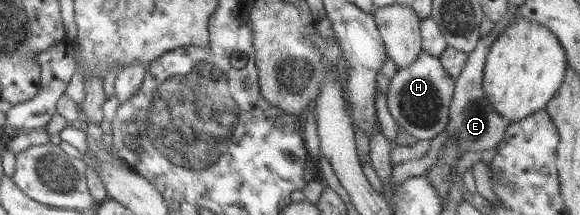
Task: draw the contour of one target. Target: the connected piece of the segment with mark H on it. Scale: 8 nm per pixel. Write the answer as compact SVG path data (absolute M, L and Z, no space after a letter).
M424 50L408 67L397 69L386 89L386 104L390 116L401 130L416 140L434 140L448 125L448 107L452 100L455 81L444 69L440 60Z

